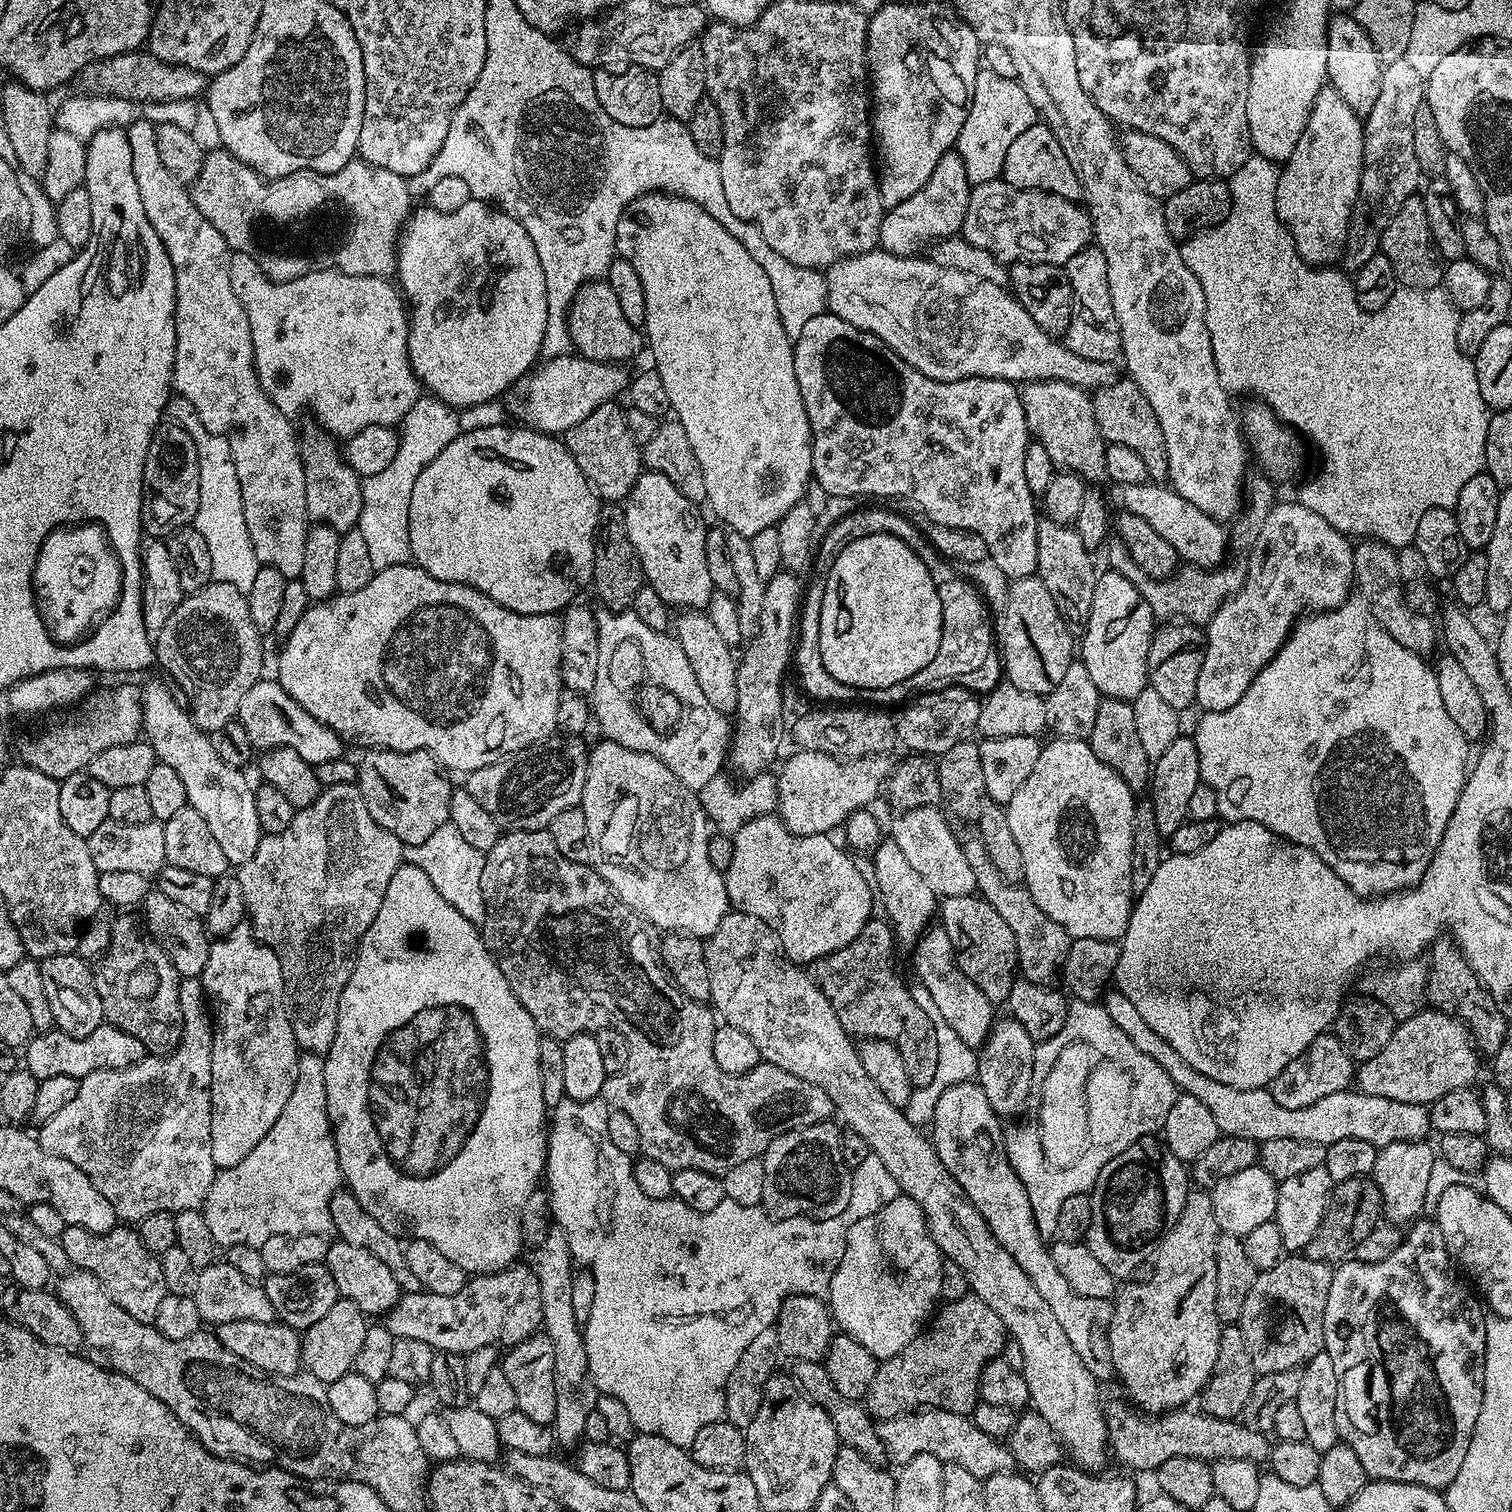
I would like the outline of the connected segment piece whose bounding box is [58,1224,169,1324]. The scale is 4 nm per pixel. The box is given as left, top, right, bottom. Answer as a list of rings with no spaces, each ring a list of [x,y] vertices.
[[[70,1224],[58,1239],[62,1250],[66,1250],[66,1258],[70,1258],[72,1268],[94,1274],[94,1278],[102,1282],[106,1294],[110,1294],[110,1298],[114,1298],[114,1302],[130,1314],[130,1318],[138,1318],[138,1322],[143,1324],[155,1321],[158,1305],[169,1291],[166,1278],[162,1278],[160,1256],[146,1250],[135,1227],[117,1226],[109,1232],[91,1232],[77,1224]]]

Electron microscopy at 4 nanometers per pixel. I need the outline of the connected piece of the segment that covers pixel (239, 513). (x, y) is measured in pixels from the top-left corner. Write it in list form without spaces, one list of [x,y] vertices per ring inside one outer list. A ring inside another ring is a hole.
[[[179,394],[168,401],[166,416],[169,421],[186,430],[194,438],[194,450],[198,450],[198,510],[194,526],[210,550],[210,566],[215,582],[226,582],[234,590],[247,594],[258,570],[262,567],[254,554],[254,542],[250,542],[250,530],[246,530],[246,514],[242,506],[242,486],[238,486],[238,470],[234,470],[234,454],[230,454],[230,442],[225,436],[210,434],[198,418],[198,410]]]

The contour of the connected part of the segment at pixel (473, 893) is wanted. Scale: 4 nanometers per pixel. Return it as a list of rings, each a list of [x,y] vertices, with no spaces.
[[[452,823],[443,824],[430,838],[426,838],[426,841],[420,844],[407,845],[403,861],[425,871],[438,894],[441,894],[446,902],[450,902],[471,924],[483,925],[485,900],[482,898],[481,880],[485,853],[468,845]]]

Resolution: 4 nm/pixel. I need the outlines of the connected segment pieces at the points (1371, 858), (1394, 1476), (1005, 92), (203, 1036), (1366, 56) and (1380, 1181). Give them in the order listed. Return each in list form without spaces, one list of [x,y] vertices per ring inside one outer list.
[[[1349,598],[1331,612],[1318,612],[1301,619],[1278,655],[1256,675],[1254,682],[1250,682],[1250,690],[1246,690],[1230,710],[1204,712],[1196,724],[1194,739],[1198,746],[1200,779],[1214,790],[1214,794],[1218,794],[1219,819],[1224,822],[1258,822],[1283,840],[1314,850],[1314,854],[1318,854],[1318,858],[1322,858],[1322,862],[1326,862],[1326,866],[1330,866],[1330,870],[1334,870],[1334,874],[1338,874],[1338,878],[1342,878],[1342,882],[1346,882],[1346,886],[1354,889],[1361,898],[1383,896],[1419,884],[1442,842],[1454,806],[1458,806],[1470,768],[1470,742],[1450,719],[1450,714],[1446,714],[1435,671],[1427,664],[1425,657],[1414,654],[1402,646],[1402,642],[1394,642],[1394,638],[1386,634],[1365,600]]]
[[[1417,1219],[1407,1229],[1409,1232],[1403,1233],[1400,1244],[1394,1250],[1394,1254],[1390,1254],[1390,1258],[1373,1264],[1363,1264],[1362,1261],[1352,1258],[1341,1263],[1333,1271],[1324,1315],[1324,1351],[1330,1354],[1330,1359],[1334,1361],[1334,1371],[1338,1373],[1340,1379],[1338,1406],[1336,1407],[1340,1440],[1348,1444],[1350,1450],[1354,1450],[1354,1454],[1358,1454],[1358,1462],[1362,1462],[1362,1470],[1366,1470],[1369,1481],[1402,1482],[1403,1484],[1417,1484],[1427,1488],[1445,1490],[1454,1482],[1454,1478],[1460,1476],[1462,1462],[1465,1462],[1465,1457],[1468,1455],[1470,1438],[1476,1435],[1478,1414],[1482,1410],[1484,1367],[1486,1366],[1486,1312],[1481,1301],[1470,1291],[1469,1285],[1463,1279],[1460,1281],[1456,1277],[1457,1269],[1446,1250],[1442,1230],[1436,1224],[1435,1219],[1424,1219]]]
[[[981,70],[974,82],[972,100],[968,103],[966,122],[962,122],[962,130],[956,139],[956,148],[960,150],[965,150],[964,148],[997,148],[997,150],[1003,150],[1013,144],[1014,138],[1018,138],[1018,134],[1030,130],[1030,126],[1037,123],[1037,120],[1036,107],[1032,105],[1030,98],[1026,98],[1026,90],[1022,90],[1019,79],[1002,78],[993,72]]]
[[[181,979],[178,1006],[182,1006],[184,1025],[173,1052],[148,1054],[134,1066],[118,1070],[94,1070],[80,1080],[78,1094],[74,1094],[73,1100],[38,1128],[41,1146],[47,1152],[66,1158],[66,1162],[74,1162],[124,1222],[139,1222],[155,1212],[175,1214],[182,1210],[203,1209],[218,1171],[210,1154],[210,1054],[214,1050],[214,1016],[204,994],[203,979]]]
[[[1336,14],[1328,22],[1328,45],[1326,46],[1327,83],[1345,100],[1346,106],[1363,118],[1374,110],[1374,102],[1382,87],[1385,65],[1380,63],[1378,50],[1370,42],[1370,34],[1358,26],[1355,15]]]
[[[1424,1140],[1394,1142],[1377,1151],[1371,1179],[1376,1181],[1382,1194],[1384,1216],[1391,1223],[1397,1226],[1407,1225],[1423,1213],[1420,1211],[1425,1211],[1426,1186],[1430,1186],[1430,1170],[1434,1170],[1437,1158],[1433,1145],[1431,1148]]]

